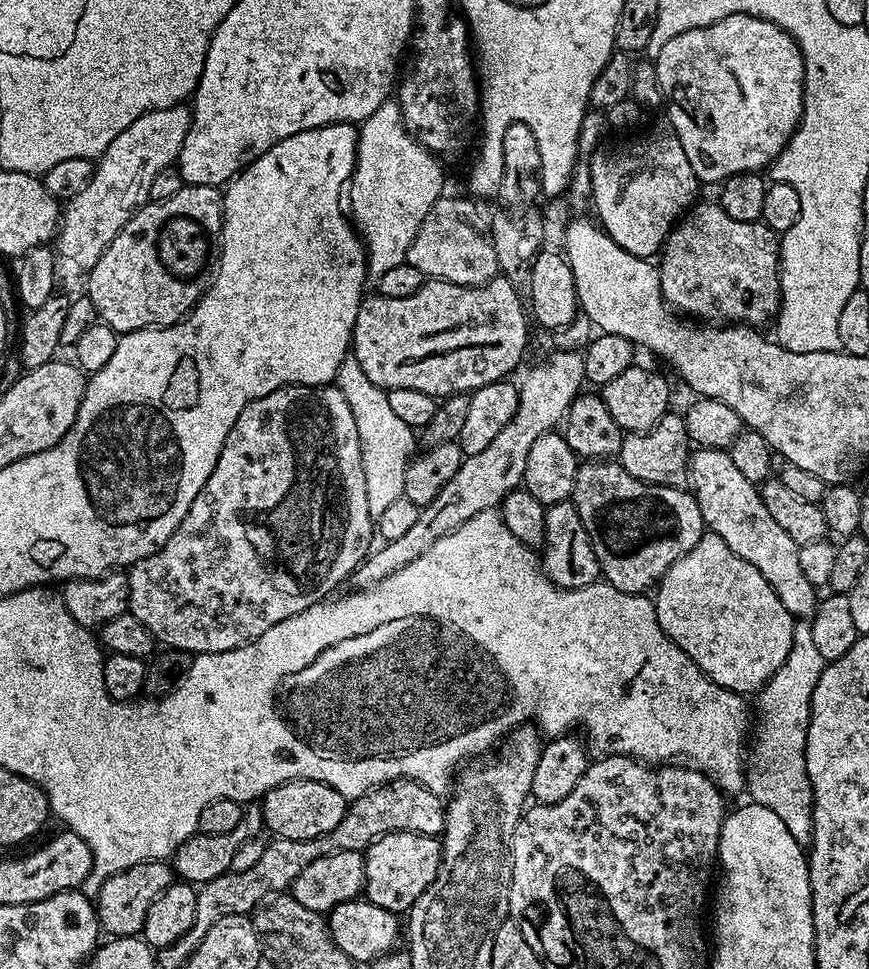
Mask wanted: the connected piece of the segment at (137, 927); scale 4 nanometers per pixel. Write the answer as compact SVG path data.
M147 860L141 864L129 864L126 870L106 878L106 882L102 882L102 886L94 898L96 917L100 920L101 929L112 938L140 936L143 933L144 923L146 922L146 910L150 910L150 906L154 906L154 901L158 898L158 894L162 894L162 890L166 890L172 883L174 883L174 873L168 860Z

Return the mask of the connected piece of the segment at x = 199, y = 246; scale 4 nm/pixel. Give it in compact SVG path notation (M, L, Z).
M185 184L174 198L166 202L149 202L139 208L122 226L122 230L106 246L102 258L87 273L86 295L96 307L97 317L118 334L143 328L168 328L192 311L204 295L210 280L204 271L208 268L208 251L217 247L224 208L220 204L219 187L211 184Z

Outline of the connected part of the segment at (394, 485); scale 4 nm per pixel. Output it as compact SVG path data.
M347 355L340 364L340 369L336 371L334 381L335 387L339 388L342 398L350 406L350 414L354 414L354 422L358 426L358 438L362 446L362 474L366 474L366 510L368 516L375 522L382 518L382 513L391 506L393 502L398 502L398 498L404 495L404 479L406 478L406 466L410 457L417 451L418 436L402 418L397 418L394 409L388 401L388 393L380 388L370 378L366 378L366 370L358 366L358 358L354 355Z

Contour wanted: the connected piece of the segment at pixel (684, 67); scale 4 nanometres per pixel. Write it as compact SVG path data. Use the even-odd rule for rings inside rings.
M735 12L710 26L686 30L662 46L654 63L671 131L682 142L697 181L723 182L739 172L767 169L800 124L804 112L804 59L795 38L761 16Z

